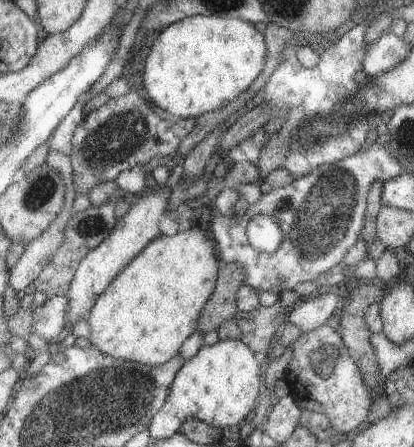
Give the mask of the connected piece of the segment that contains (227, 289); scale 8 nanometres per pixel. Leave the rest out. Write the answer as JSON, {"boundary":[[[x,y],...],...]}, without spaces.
{"boundary":[[[220,265],[214,291],[206,302],[196,326],[200,338],[204,338],[212,331],[217,331],[237,312],[235,295],[238,288],[244,285],[243,283],[244,276],[240,266]]]}

